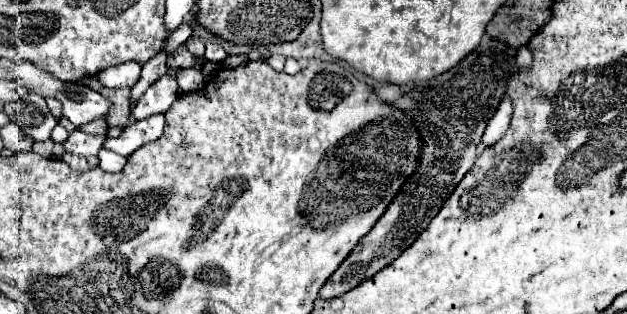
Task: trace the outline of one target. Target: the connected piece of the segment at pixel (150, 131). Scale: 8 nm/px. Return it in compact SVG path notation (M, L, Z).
M151 115L149 119L133 121L127 129L123 129L123 133L117 139L107 137L103 147L111 149L123 157L129 157L141 145L153 143L155 139L159 139L163 135L163 127L165 127L165 117L163 115Z

